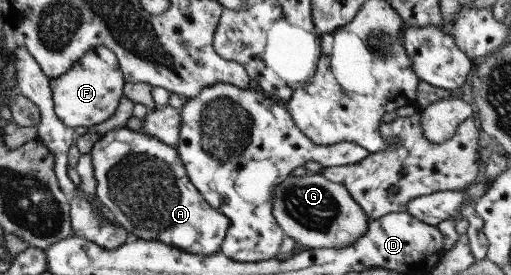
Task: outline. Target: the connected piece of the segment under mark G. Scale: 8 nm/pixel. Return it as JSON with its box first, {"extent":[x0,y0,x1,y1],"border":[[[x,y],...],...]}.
{"extent":[272,173,368,249],"border":[[[321,173],[303,176],[288,175],[272,188],[272,216],[283,235],[302,245],[303,249],[339,248],[355,242],[367,228],[368,218],[339,183],[328,181]]]}

